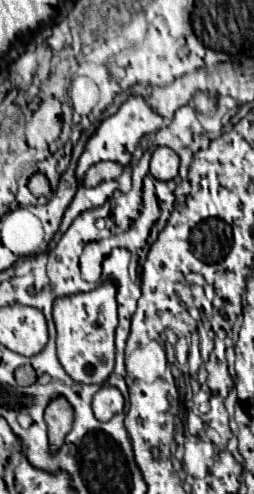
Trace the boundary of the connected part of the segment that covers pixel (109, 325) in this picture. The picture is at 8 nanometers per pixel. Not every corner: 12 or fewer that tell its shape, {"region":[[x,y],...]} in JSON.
{"region":[[116,287],[54,299],[56,351],[78,383],[114,371]]}

